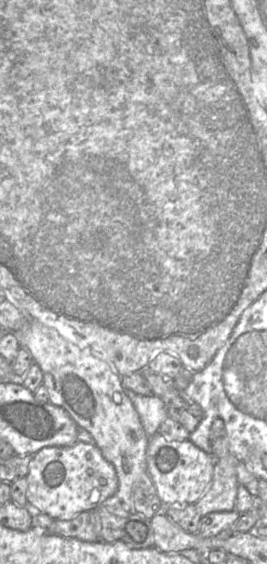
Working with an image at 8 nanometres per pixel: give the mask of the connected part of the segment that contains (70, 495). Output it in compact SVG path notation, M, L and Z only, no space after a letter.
M77 441L70 446L47 446L31 458L27 479L27 505L52 519L70 519L96 509L118 488L114 466L94 444Z

